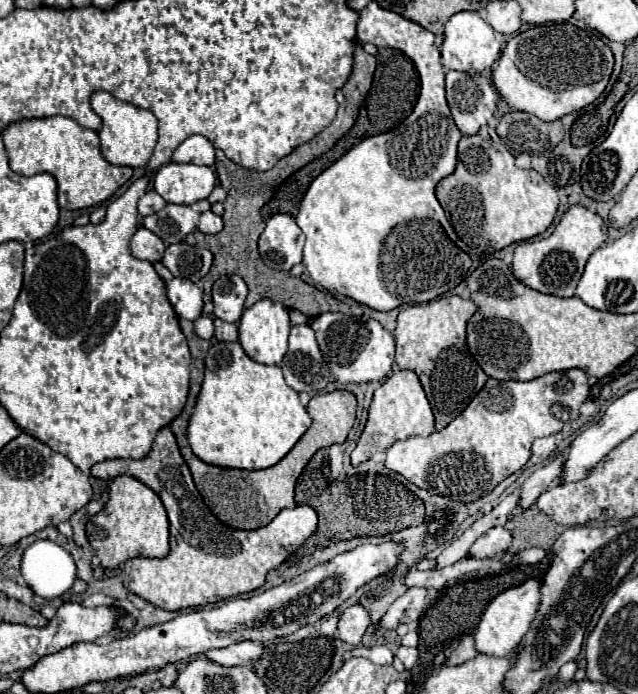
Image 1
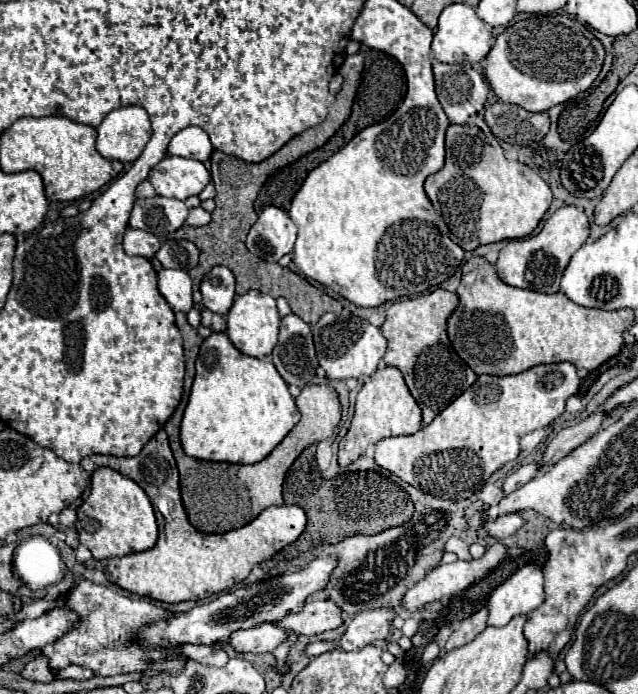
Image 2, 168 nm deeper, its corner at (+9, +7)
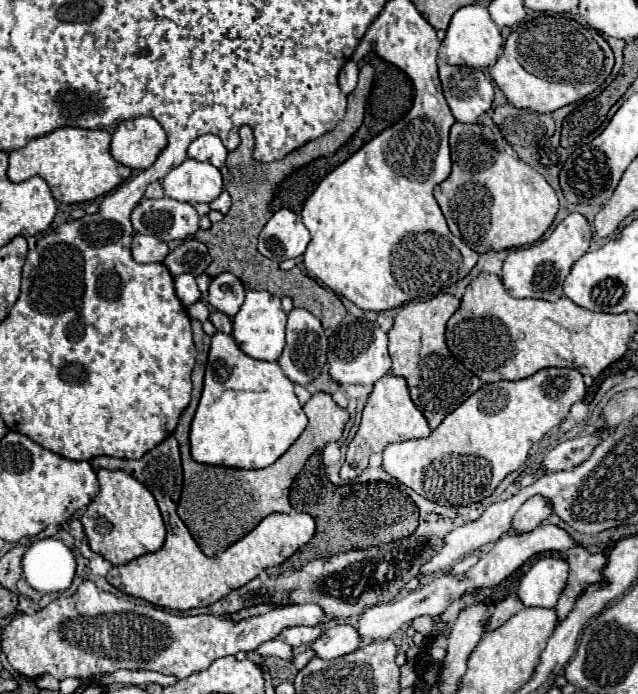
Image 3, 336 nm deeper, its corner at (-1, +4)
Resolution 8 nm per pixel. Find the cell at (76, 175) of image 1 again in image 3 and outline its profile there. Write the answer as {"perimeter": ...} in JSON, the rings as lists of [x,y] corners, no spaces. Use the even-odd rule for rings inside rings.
{"perimeter":[[[78,127],[56,129],[50,135],[32,139],[24,149],[10,153],[8,179],[14,183],[20,183],[38,175],[50,185],[52,197],[58,203],[92,201],[100,195],[110,193],[114,187],[124,183],[132,173],[128,167],[112,159],[110,139],[112,135],[102,129],[98,131],[88,131]]]}

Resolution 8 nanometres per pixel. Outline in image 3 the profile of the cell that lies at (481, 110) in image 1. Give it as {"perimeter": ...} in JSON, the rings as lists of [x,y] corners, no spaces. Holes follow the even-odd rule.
{"perimeter":[[[444,61],[438,65],[444,97],[452,115],[460,123],[474,123],[486,113],[494,99],[492,81],[474,67],[454,67]]]}

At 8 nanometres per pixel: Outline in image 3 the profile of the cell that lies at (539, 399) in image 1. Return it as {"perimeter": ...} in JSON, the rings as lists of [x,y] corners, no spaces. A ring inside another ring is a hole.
{"perimeter":[[[542,369],[532,377],[520,381],[498,381],[482,385],[472,397],[468,397],[458,409],[454,409],[426,439],[388,445],[384,449],[382,469],[430,501],[438,503],[438,495],[448,491],[448,499],[444,499],[442,505],[478,503],[492,495],[508,473],[524,465],[532,443],[540,441],[546,433],[558,427],[560,421],[568,415],[570,407],[576,401],[583,400],[585,394],[586,386],[578,369]]]}

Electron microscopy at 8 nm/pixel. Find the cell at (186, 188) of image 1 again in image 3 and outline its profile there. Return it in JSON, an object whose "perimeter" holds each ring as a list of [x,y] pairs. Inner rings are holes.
{"perimeter":[[[186,159],[162,179],[164,193],[176,201],[212,203],[222,193],[222,175],[210,163]]]}

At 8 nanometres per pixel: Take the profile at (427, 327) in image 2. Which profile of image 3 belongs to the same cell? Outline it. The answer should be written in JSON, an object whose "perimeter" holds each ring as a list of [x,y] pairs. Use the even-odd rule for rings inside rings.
{"perimeter":[[[446,293],[428,301],[410,301],[400,307],[392,329],[388,331],[392,375],[406,379],[410,397],[426,417],[430,429],[436,429],[448,413],[452,413],[482,387],[482,381],[474,373],[470,373],[460,361],[454,361],[444,341],[446,321],[456,313],[458,307],[460,299]]]}

